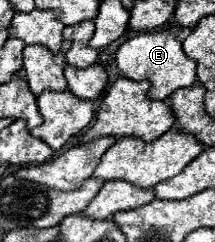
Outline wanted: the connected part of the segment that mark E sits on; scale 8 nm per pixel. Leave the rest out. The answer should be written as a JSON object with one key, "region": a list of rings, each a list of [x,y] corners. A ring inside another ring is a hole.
{"region":[[[154,30],[130,38],[118,48],[116,66],[120,70],[120,76],[128,80],[138,80],[138,82],[148,80],[152,84],[148,90],[150,100],[166,100],[178,88],[196,84],[196,62],[186,58],[182,50],[182,42],[178,42],[170,30],[160,30],[160,32]]]}

